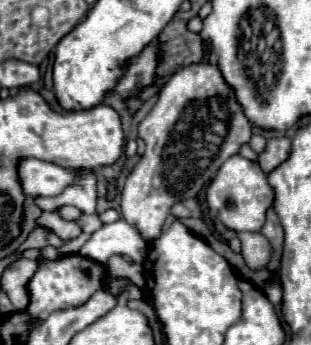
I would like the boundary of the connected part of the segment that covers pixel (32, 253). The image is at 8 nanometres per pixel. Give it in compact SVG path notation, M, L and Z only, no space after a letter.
M46 246L42 250L26 250L24 256L34 258L34 260L36 258L44 258L44 260L56 260L56 258L60 258L60 254L58 254L58 250L54 246Z

